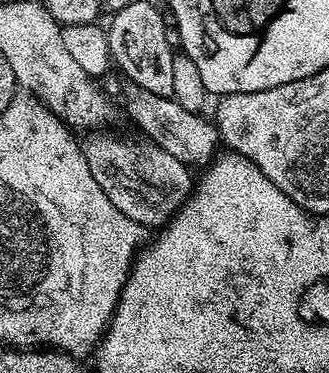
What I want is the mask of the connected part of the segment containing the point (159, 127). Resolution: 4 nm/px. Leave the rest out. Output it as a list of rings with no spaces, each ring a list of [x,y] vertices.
[[[128,82],[123,91],[125,111],[128,117],[146,134],[150,142],[159,145],[161,149],[175,157],[188,167],[195,165],[208,166],[218,152],[217,143],[221,138],[216,126],[198,112],[183,109],[172,96],[164,96],[144,90],[134,82]]]

